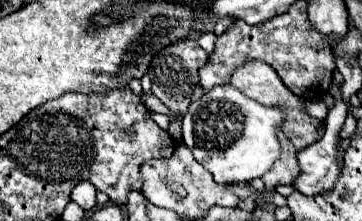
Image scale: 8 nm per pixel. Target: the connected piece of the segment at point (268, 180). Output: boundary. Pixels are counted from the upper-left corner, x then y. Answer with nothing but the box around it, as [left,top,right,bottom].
[248,130,298,192]

